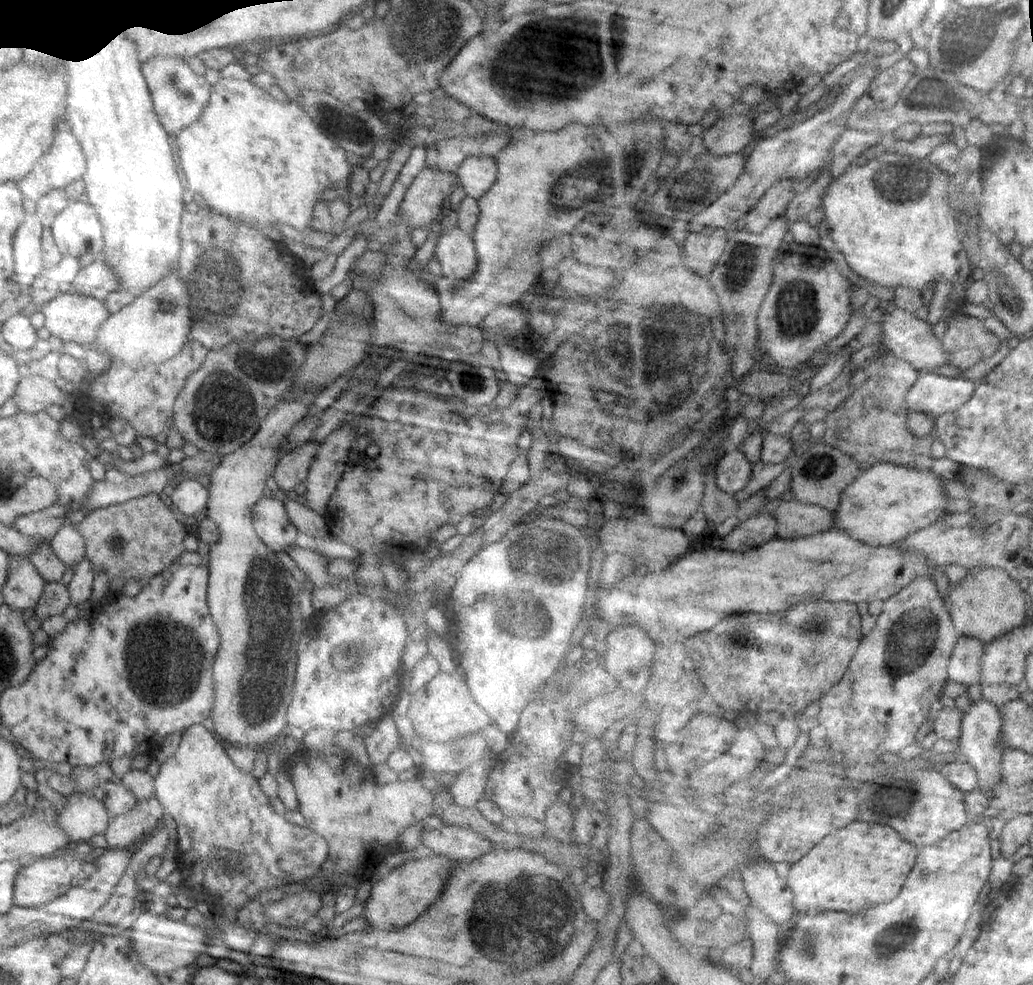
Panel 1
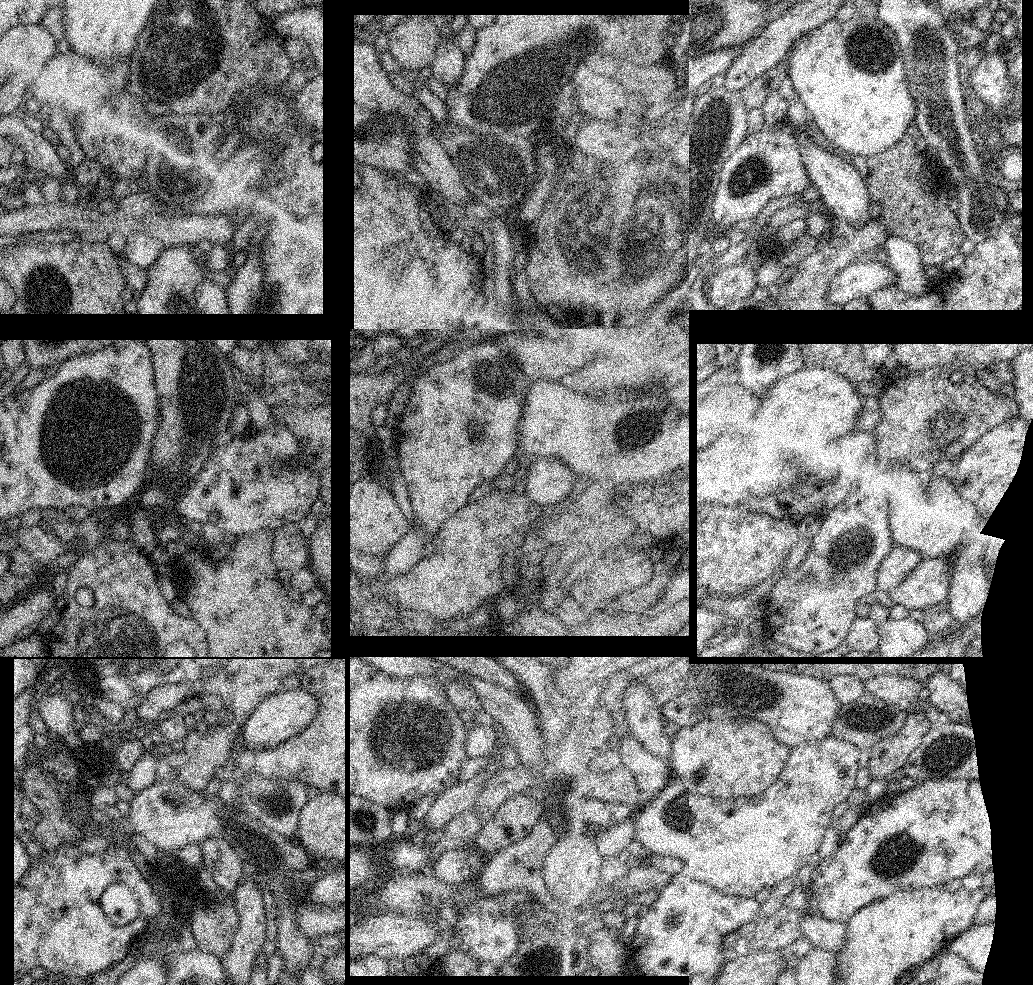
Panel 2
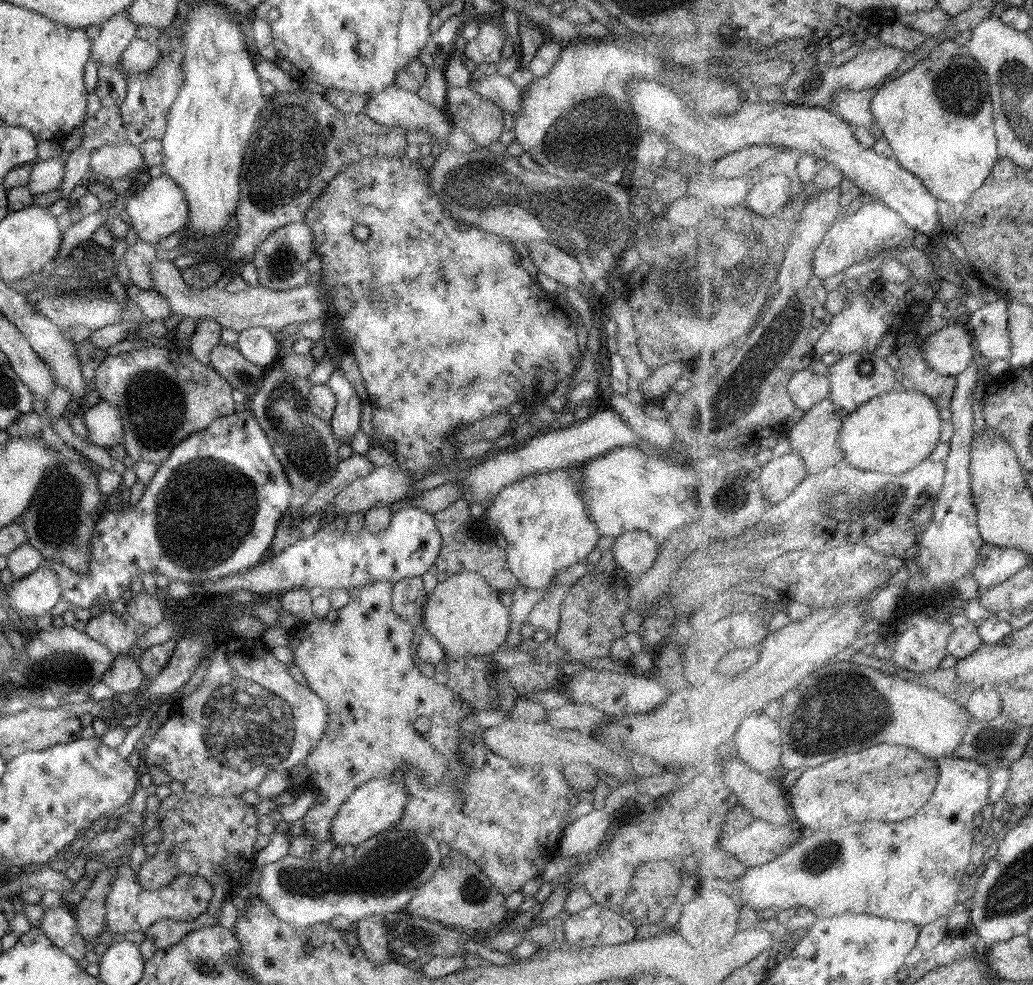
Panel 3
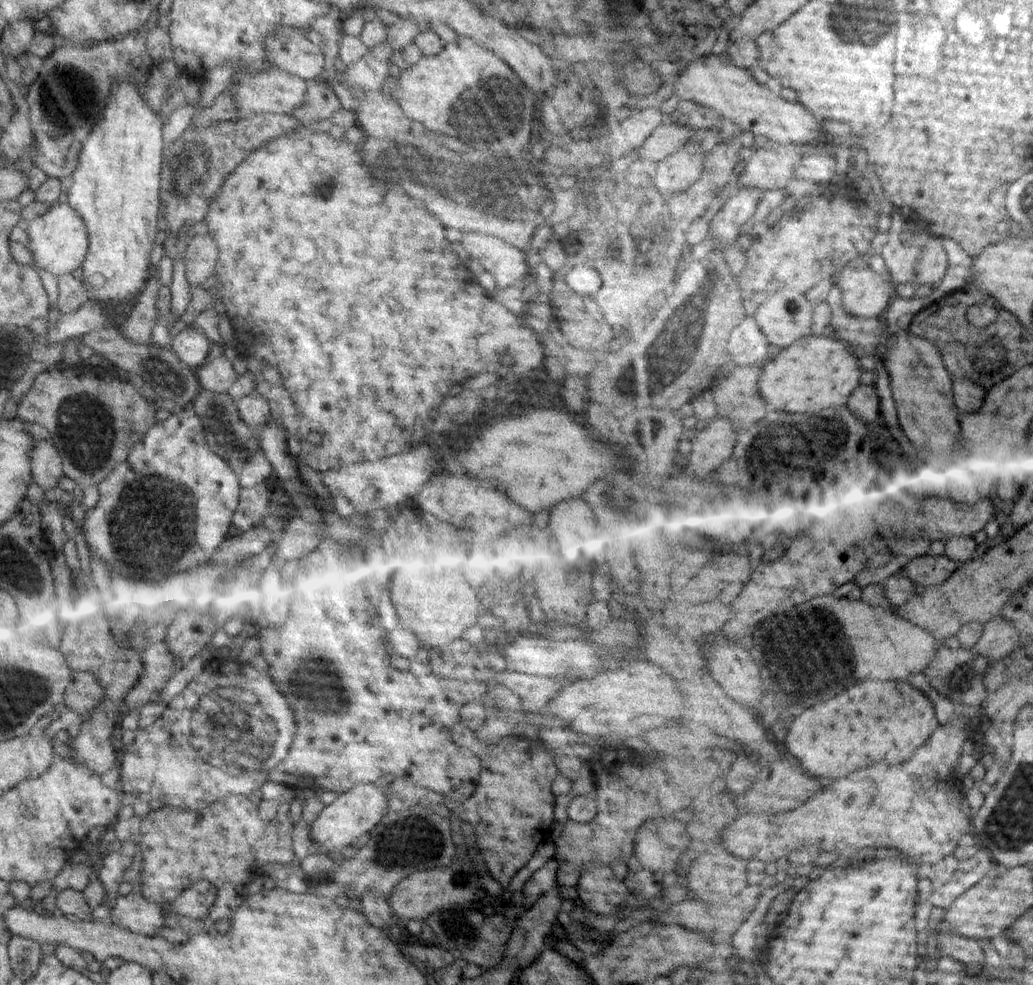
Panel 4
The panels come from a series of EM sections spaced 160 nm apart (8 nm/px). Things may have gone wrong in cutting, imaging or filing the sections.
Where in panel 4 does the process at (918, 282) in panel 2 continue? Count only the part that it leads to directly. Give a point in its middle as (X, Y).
(934, 265)

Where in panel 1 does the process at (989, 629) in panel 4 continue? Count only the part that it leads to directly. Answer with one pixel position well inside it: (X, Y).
(1020, 768)

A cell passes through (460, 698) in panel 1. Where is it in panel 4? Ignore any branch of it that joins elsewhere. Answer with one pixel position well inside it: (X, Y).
(429, 597)

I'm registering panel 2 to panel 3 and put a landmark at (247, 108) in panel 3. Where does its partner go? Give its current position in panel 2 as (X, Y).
(142, 0)

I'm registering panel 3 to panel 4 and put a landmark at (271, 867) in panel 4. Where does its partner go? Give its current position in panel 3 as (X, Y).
(269, 867)

